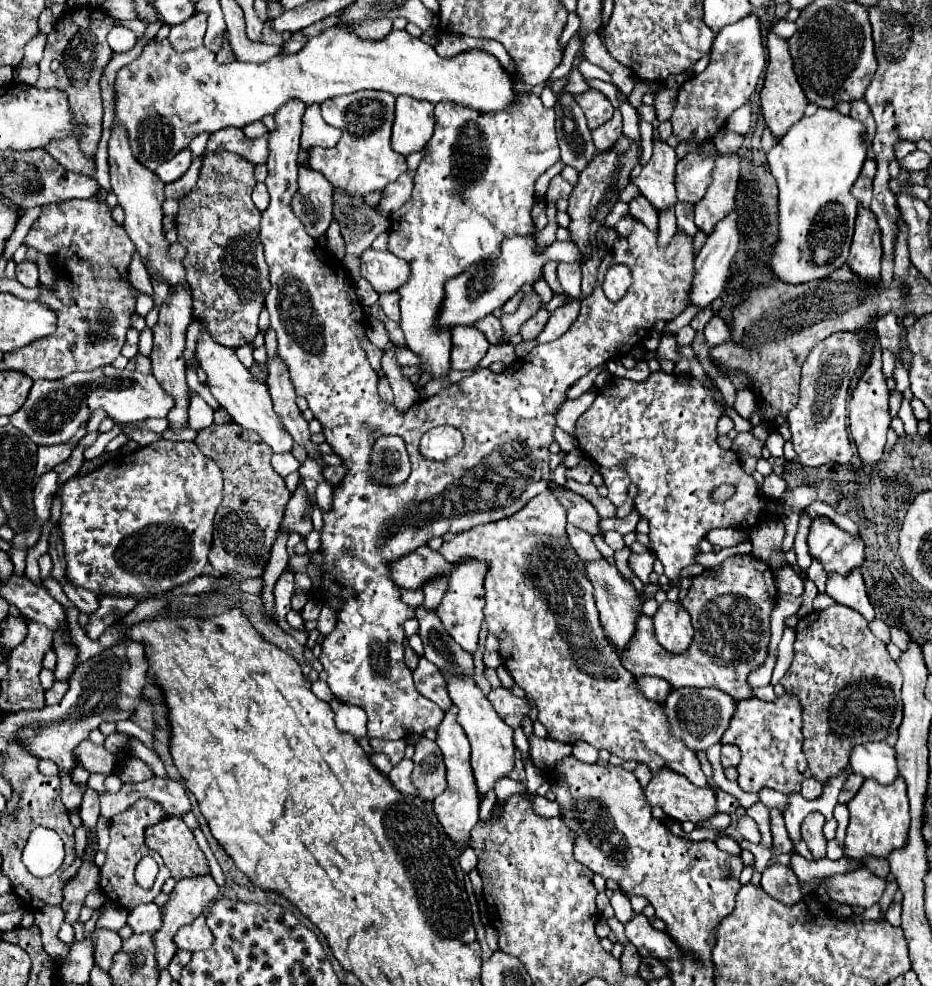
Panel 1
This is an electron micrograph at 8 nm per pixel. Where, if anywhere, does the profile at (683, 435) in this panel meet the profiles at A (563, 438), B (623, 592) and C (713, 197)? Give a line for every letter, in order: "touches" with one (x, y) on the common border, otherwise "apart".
A: touches (576, 440)
B: apart
C: apart

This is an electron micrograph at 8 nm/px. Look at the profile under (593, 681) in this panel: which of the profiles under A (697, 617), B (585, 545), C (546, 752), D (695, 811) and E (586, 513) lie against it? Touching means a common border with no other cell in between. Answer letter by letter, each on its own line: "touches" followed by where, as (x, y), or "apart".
A: touches (624, 666)
B: touches (571, 545)
C: touches (559, 741)
D: touches (680, 773)
E: touches (560, 503)

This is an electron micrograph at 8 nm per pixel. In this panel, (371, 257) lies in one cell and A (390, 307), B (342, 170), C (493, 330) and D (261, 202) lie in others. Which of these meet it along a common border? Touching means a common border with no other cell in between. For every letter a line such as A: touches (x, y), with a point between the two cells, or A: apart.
A: touches (388, 291)
B: apart
C: apart
D: apart

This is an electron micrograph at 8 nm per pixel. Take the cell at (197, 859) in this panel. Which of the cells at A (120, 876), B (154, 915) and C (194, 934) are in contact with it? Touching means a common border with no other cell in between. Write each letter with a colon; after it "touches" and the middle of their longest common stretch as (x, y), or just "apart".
A: touches (154, 850)
B: apart
C: apart

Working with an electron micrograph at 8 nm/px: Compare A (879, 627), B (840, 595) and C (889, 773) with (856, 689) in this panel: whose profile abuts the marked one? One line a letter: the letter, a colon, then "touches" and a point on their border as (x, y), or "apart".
A: touches (874, 634)
B: touches (853, 609)
C: touches (860, 744)

